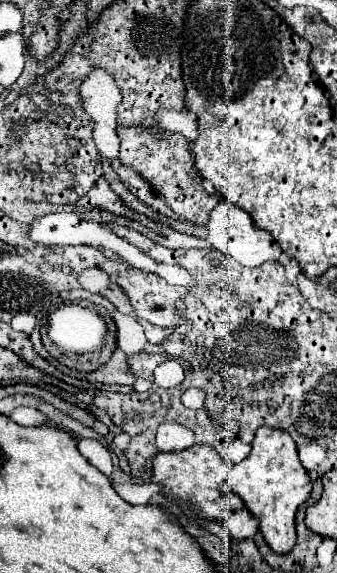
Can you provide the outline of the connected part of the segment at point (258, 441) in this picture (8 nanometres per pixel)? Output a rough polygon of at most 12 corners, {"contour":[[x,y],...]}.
{"contour":[[259,427],[231,465],[237,493],[273,551],[295,547],[313,485],[289,433]]}

